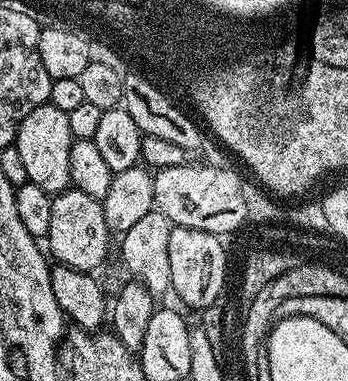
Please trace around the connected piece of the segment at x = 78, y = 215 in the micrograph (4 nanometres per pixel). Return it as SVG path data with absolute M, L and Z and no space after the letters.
M68 189L54 196L51 204L53 210L49 220L49 233L45 240L50 258L64 267L98 272L98 267L107 259L107 250L110 249L113 239L113 232L105 225L102 202L89 197L89 193Z

